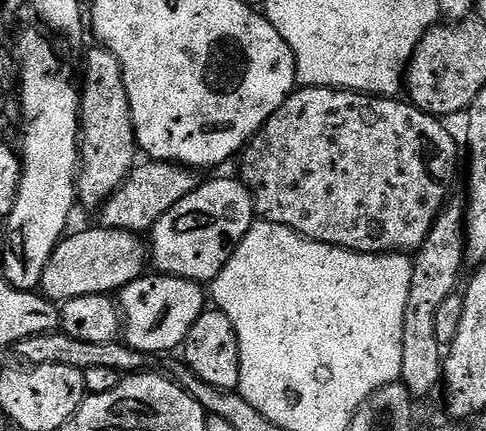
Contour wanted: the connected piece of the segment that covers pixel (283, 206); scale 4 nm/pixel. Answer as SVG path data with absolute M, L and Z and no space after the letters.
M299 87L264 122L264 126L249 144L242 149L242 173L240 179L254 199L255 213L265 223L283 224L305 236L307 240L318 240L321 244L331 244L348 252L372 252L375 254L414 254L421 248L424 238L432 230L436 218L442 213L451 195L450 187L454 184L454 175L458 172L458 144L454 136L445 128L443 121L437 116L429 116L415 108L413 104L402 98L387 98L385 96L368 96L364 92L348 92L336 88Z

